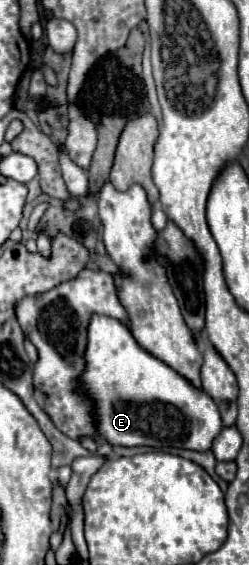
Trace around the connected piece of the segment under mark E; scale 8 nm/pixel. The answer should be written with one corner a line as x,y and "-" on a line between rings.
92,317
82,389
96,399
98,433
112,445
176,447
204,453
210,451
214,437
222,431
220,411
212,397
192,387
166,363
146,353
136,343
130,329
112,317

